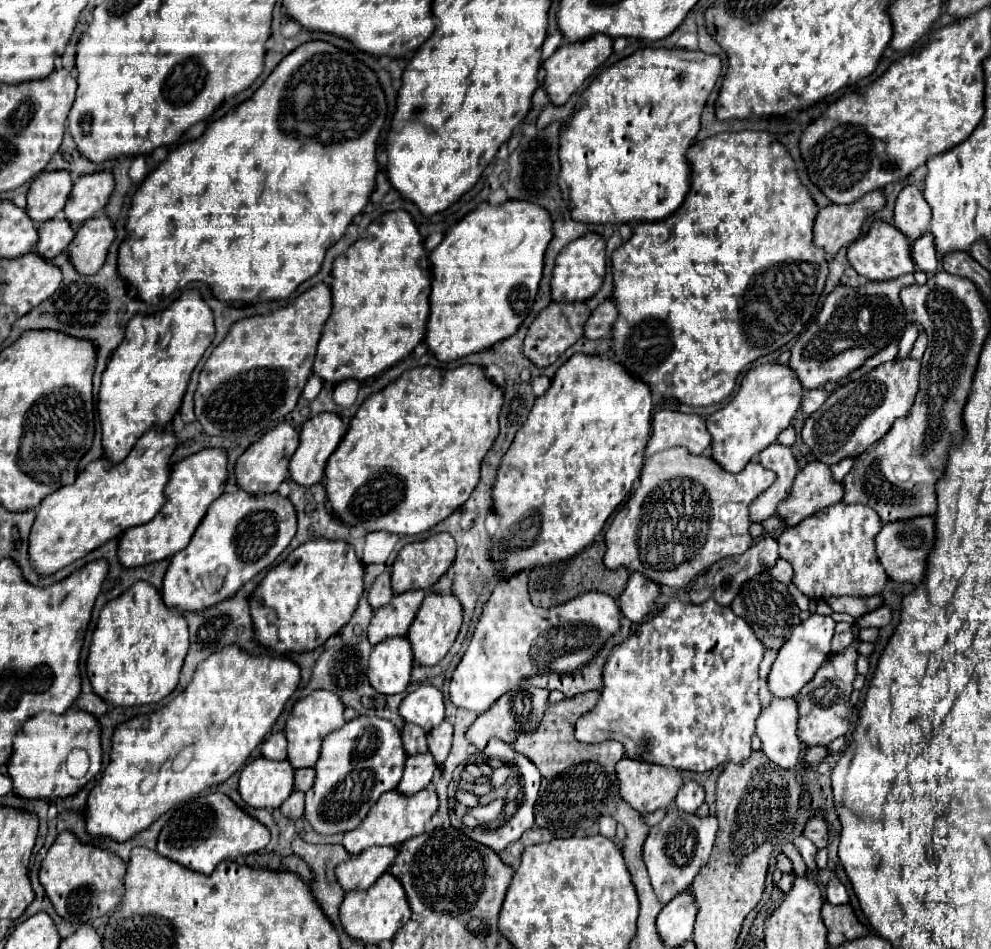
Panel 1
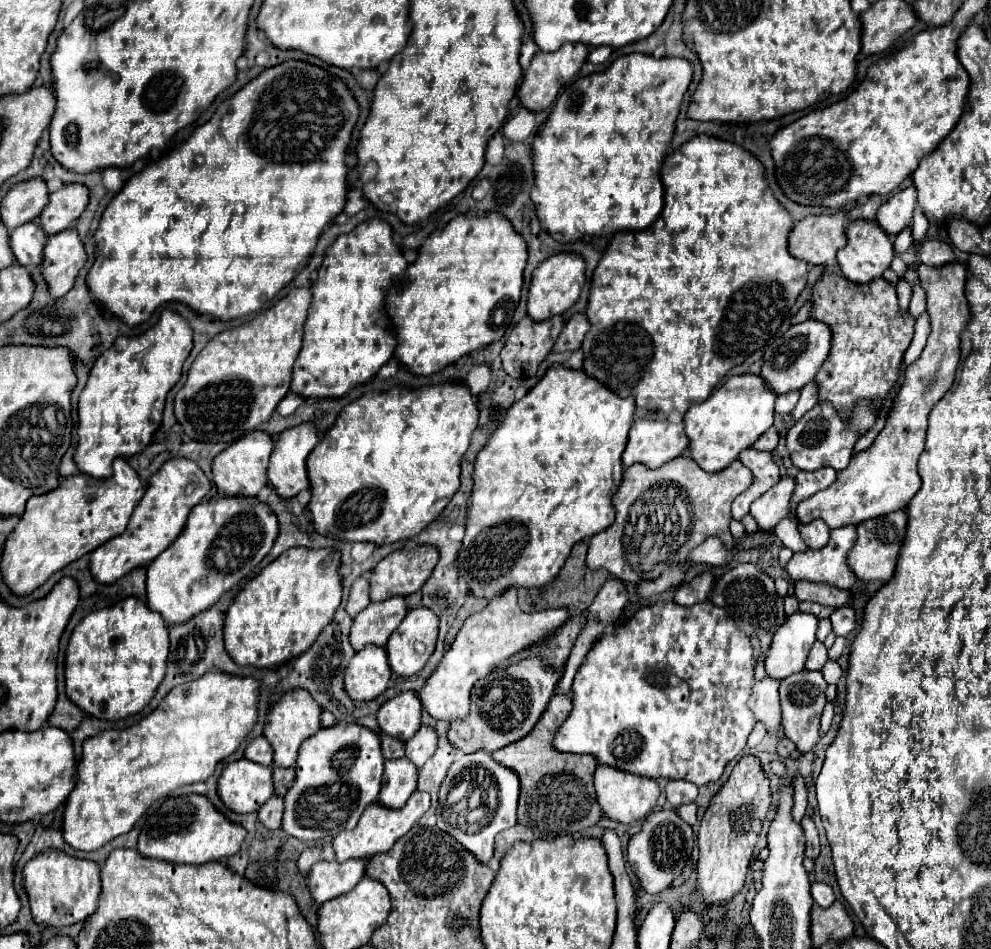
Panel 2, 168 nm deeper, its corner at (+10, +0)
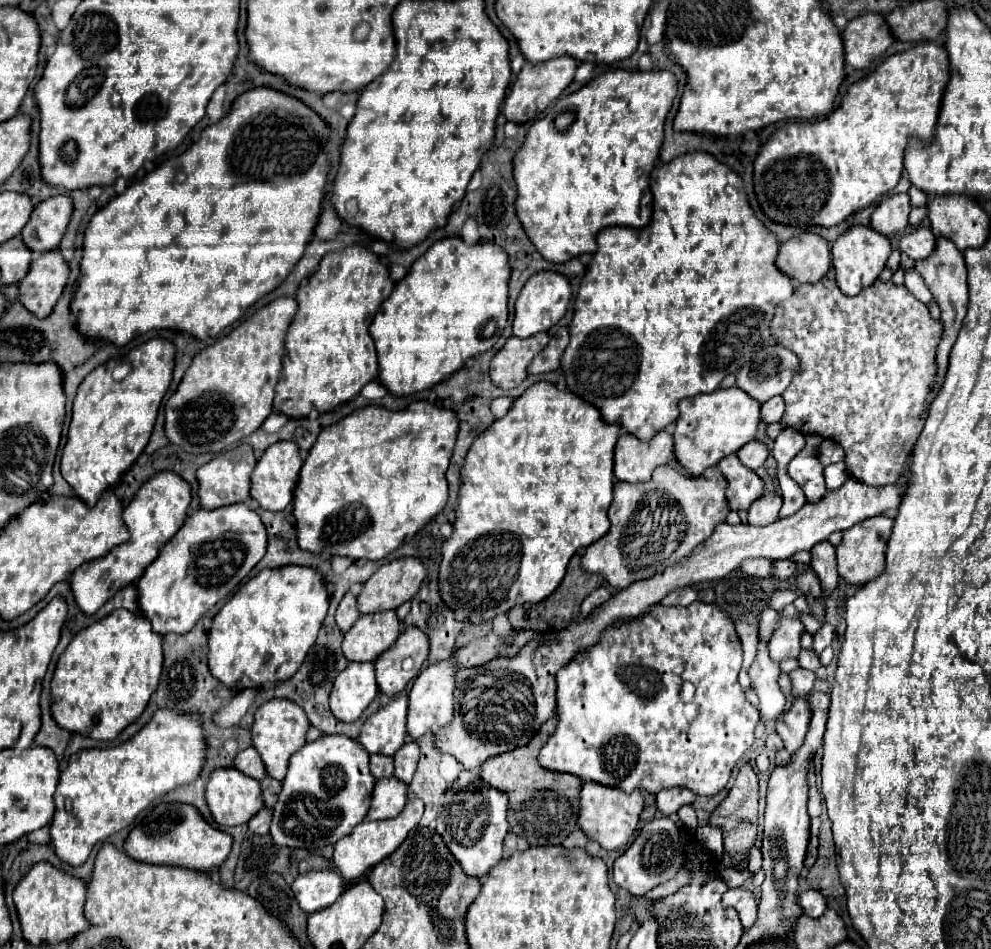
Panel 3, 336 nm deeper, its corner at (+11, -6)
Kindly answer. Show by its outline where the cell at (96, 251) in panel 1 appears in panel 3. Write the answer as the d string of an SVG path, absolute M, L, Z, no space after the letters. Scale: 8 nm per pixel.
M58 250L36 256L28 276L20 282L20 302L38 318L46 318L62 296L70 266Z

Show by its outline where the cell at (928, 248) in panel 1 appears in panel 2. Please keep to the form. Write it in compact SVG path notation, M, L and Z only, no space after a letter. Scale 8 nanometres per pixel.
M917 206L913 214L913 242L919 244L921 240L925 240L927 228L929 228L929 220L923 216L923 212L919 212L919 206Z

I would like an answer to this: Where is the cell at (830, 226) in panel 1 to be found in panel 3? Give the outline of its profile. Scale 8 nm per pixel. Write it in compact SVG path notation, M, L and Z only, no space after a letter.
M802 232L780 246L776 266L802 284L818 282L830 268L830 242L814 232Z

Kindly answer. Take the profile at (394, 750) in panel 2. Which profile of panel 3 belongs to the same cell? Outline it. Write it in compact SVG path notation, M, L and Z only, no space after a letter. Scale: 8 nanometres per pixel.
M372 754L370 756L370 770L374 778L388 778L394 774L394 758L384 754Z

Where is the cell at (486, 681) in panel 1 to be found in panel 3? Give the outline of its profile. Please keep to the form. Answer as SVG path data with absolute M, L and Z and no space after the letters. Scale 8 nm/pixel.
M442 660L430 664L420 676L414 680L414 686L408 694L408 734L418 740L422 734L436 726L446 726L454 718L454 690L456 690L456 674L462 670L454 660Z

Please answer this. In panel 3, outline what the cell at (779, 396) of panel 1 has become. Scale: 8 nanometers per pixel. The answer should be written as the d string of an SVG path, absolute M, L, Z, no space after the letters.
M736 386L684 398L680 402L680 416L674 430L674 454L688 474L702 476L724 456L736 454L744 444L752 442L760 420L760 404Z

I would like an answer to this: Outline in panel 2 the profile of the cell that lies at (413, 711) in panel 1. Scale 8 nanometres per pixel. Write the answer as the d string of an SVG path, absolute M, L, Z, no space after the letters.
M401 692L387 700L377 712L379 730L401 742L407 742L421 728L421 702L417 692Z

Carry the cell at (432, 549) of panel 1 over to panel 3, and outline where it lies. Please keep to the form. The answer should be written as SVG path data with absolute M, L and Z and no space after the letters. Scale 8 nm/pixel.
M414 556L382 564L364 584L364 590L358 596L358 610L362 614L374 614L398 608L414 598L424 576L424 564Z

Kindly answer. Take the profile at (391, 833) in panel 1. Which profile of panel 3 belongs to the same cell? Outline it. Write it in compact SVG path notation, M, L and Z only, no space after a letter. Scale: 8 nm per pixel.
M416 798L416 800L408 800L406 808L396 818L360 822L352 830L352 834L348 834L346 838L342 838L342 840L336 842L336 846L334 846L334 858L332 858L336 870L348 882L362 878L370 868L374 868L378 862L382 862L386 856L390 856L404 842L404 838L408 836L408 832L420 822L422 812L424 812L424 802Z

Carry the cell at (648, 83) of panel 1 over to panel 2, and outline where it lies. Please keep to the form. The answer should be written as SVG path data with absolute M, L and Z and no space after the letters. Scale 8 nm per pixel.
M629 54L617 58L605 72L581 76L559 94L549 118L533 138L535 184L531 200L541 228L561 244L583 236L613 236L619 230L649 228L663 208L659 168L675 132L683 94L693 78L693 68L683 58L653 58Z

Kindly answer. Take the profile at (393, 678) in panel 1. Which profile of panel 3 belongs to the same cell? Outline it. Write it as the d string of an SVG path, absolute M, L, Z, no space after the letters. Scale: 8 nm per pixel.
M350 662L334 682L330 708L342 722L354 722L362 716L368 704L376 698L376 668L374 662Z

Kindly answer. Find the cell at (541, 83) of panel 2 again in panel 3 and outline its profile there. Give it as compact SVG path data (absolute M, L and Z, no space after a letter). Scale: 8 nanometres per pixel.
M560 56L540 64L526 62L506 94L506 100L502 106L504 116L516 124L534 120L538 114L542 114L548 108L552 100L556 100L564 92L564 88L568 88L568 84L574 80L576 68L578 68L578 60L574 60L572 56Z

